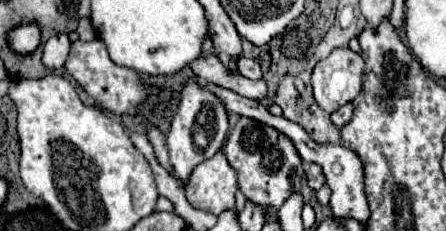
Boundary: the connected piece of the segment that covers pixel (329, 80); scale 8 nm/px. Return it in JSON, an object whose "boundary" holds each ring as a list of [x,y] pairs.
{"boundary":[[[336,48],[312,72],[312,90],[318,106],[328,114],[352,102],[362,90],[364,60],[348,48]]]}

